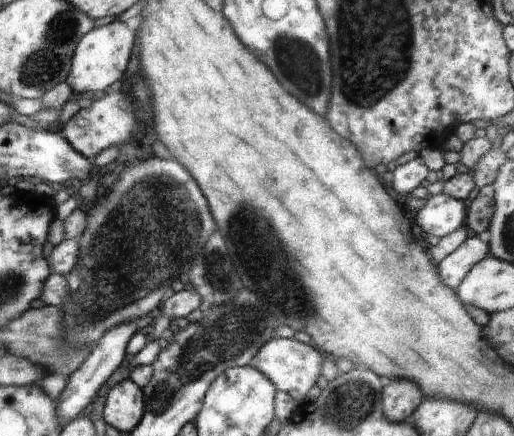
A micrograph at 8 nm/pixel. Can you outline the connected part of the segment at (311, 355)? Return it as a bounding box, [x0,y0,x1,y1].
[252,337,322,404]

